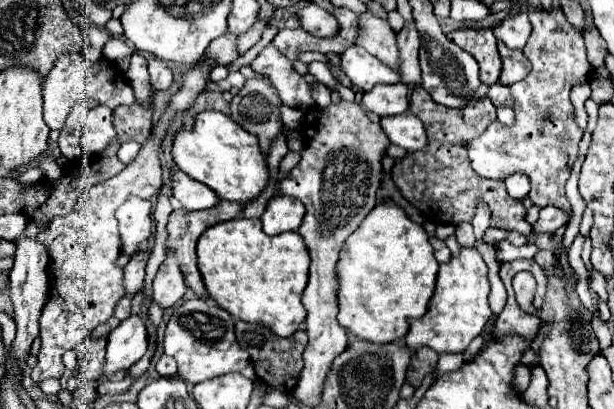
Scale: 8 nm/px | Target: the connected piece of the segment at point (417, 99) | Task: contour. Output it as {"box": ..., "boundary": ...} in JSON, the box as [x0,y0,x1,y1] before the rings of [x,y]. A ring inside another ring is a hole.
{"box":[392,86,534,236],"boundary":[[[420,86],[410,96],[410,110],[424,122],[428,134],[428,146],[418,152],[410,152],[406,158],[396,160],[392,168],[392,178],[402,192],[402,196],[416,206],[422,216],[440,222],[458,226],[458,222],[470,222],[476,210],[476,202],[484,200],[490,210],[490,226],[500,226],[506,230],[516,230],[524,236],[534,234],[534,228],[526,222],[526,208],[520,200],[508,196],[504,180],[488,180],[478,176],[470,168],[470,160],[466,154],[466,144],[472,138],[478,138],[492,120],[496,120],[496,108],[492,102],[484,97],[482,102],[472,104],[468,102],[464,108],[446,108],[436,104]],[[420,184],[420,186],[414,186]]]}

